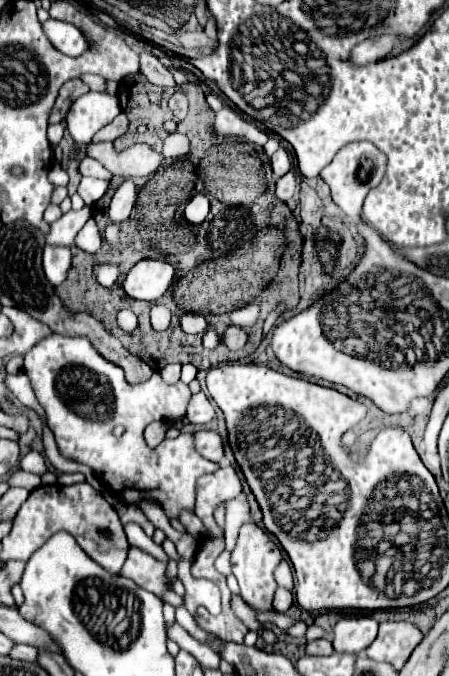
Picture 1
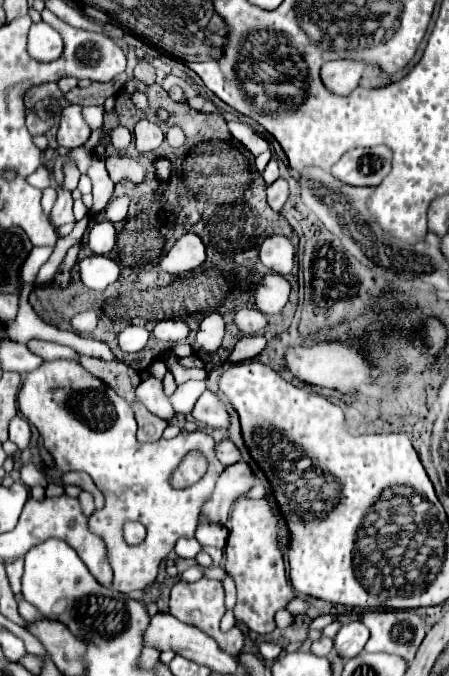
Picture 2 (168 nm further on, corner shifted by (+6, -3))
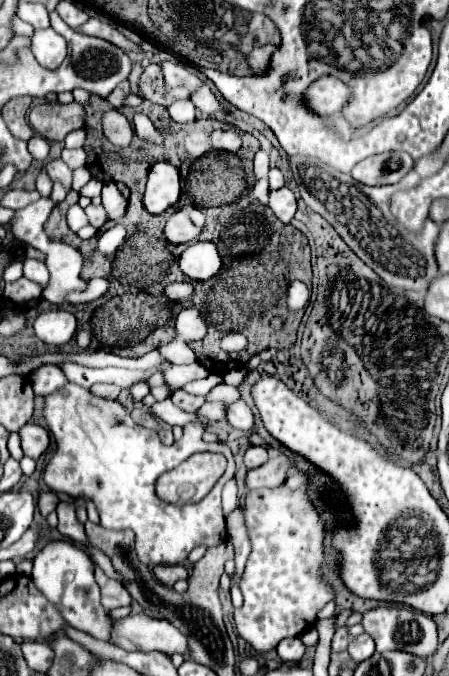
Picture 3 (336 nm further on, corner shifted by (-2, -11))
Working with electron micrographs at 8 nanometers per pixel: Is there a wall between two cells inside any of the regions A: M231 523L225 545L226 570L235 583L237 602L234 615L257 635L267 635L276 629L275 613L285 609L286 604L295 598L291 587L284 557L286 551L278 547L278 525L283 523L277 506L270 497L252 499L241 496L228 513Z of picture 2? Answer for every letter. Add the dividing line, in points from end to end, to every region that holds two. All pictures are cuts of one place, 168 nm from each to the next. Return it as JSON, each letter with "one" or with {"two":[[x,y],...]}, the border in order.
{"A":"one"}

